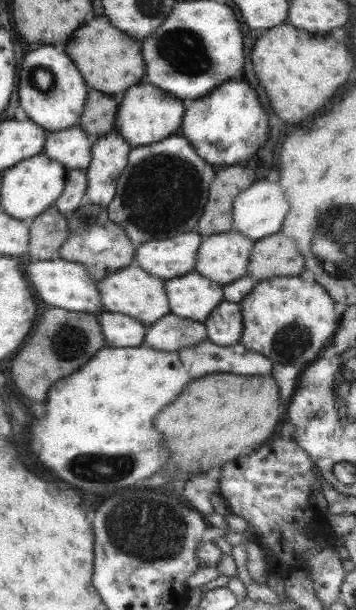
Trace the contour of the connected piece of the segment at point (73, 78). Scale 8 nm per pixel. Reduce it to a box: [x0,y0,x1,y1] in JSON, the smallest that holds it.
[17,46,87,131]

